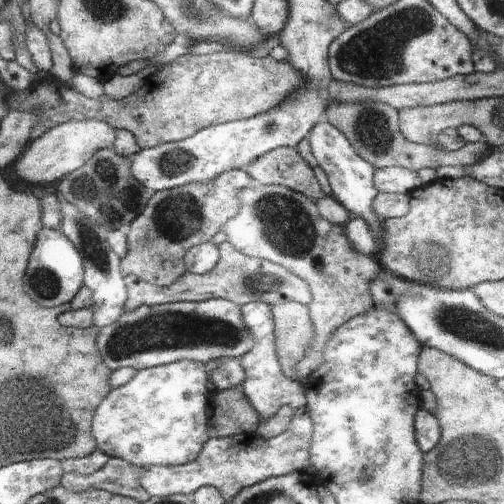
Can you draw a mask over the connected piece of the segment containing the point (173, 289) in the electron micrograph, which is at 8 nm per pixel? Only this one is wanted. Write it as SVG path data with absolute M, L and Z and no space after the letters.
M228 242L220 244L220 260L214 266L210 274L204 276L194 276L194 274L184 274L180 280L176 280L168 288L158 288L157 285L148 284L145 280L140 280L134 275L127 276L124 279L127 299L125 302L125 311L132 312L138 306L156 306L174 302L200 302L200 300L210 300L210 298L222 298L228 300L236 306L242 306L252 300L262 300L268 304L280 304L282 300L296 300L302 304L310 304L310 290L308 284L288 272L286 268L266 262L266 260L256 260L248 258L242 252L234 250Z

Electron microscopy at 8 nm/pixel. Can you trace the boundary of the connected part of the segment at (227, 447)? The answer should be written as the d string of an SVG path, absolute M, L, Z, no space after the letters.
M298 408L294 418L290 420L290 426L272 440L262 440L252 436L236 436L236 438L214 438L208 440L198 454L198 460L184 464L184 466L154 466L154 468L142 468L142 488L150 496L170 496L170 494L188 494L196 488L210 484L220 490L225 502L230 502L236 492L240 492L246 486L252 486L256 482L266 480L286 472L302 470L308 464L308 446L312 438L312 422L304 408Z

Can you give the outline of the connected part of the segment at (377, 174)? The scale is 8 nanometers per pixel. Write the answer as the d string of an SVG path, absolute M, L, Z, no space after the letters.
M402 167L375 169L373 183L377 193L410 194L421 184L417 172Z

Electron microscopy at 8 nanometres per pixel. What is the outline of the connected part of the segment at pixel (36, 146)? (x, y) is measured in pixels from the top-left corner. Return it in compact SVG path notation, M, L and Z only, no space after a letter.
M80 120L80 122L58 124L52 130L48 128L46 134L42 134L38 140L34 140L34 144L26 148L22 158L14 163L12 171L16 173L18 170L18 178L22 182L28 182L30 186L38 184L52 188L60 178L64 178L66 174L73 174L76 168L80 168L86 160L90 160L96 150L112 148L114 136L116 136L114 128L110 128L102 120Z

